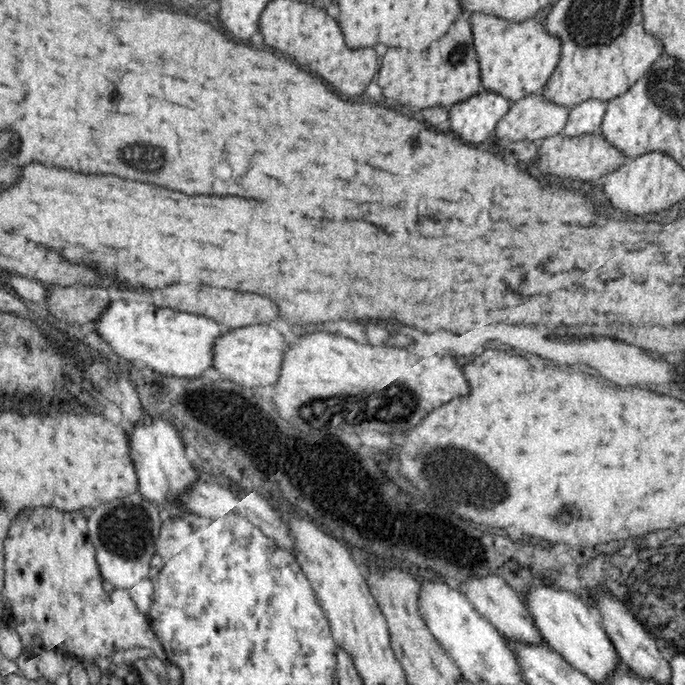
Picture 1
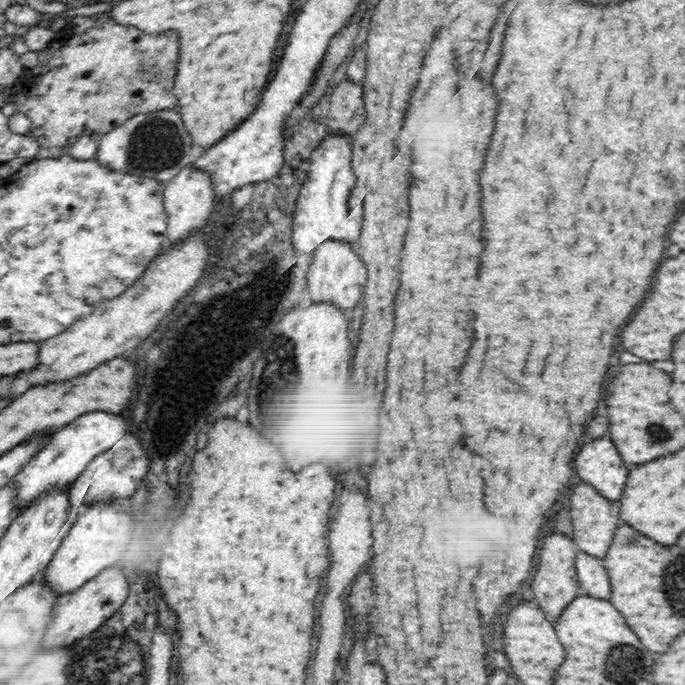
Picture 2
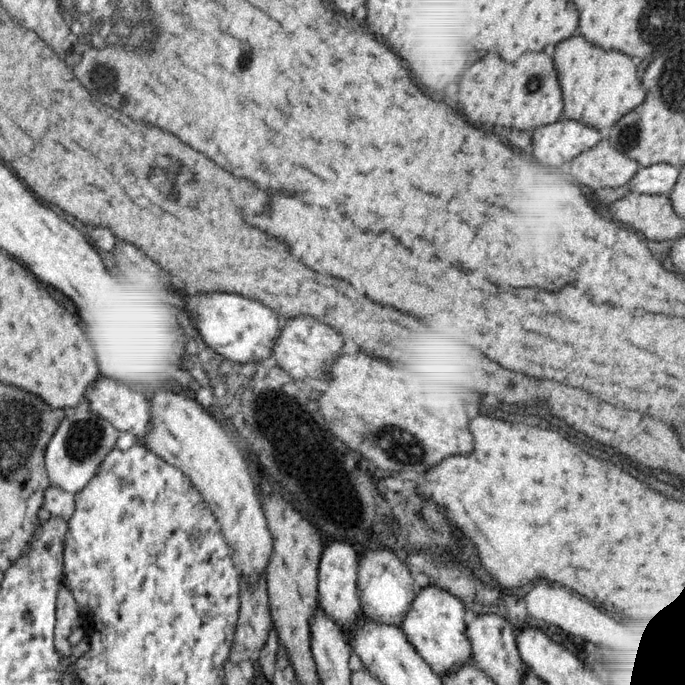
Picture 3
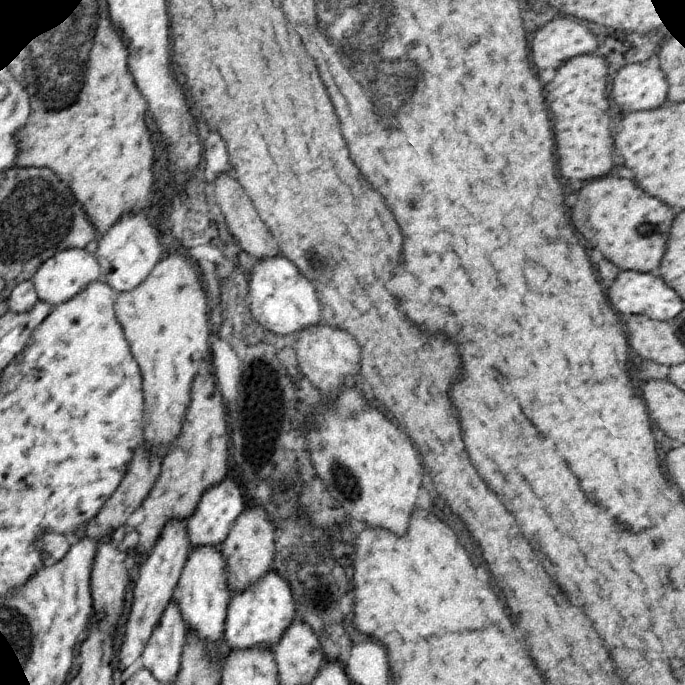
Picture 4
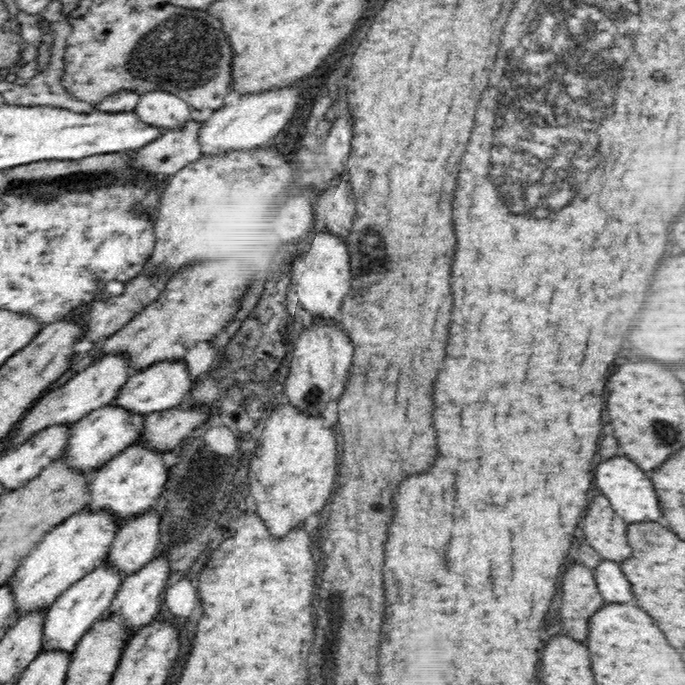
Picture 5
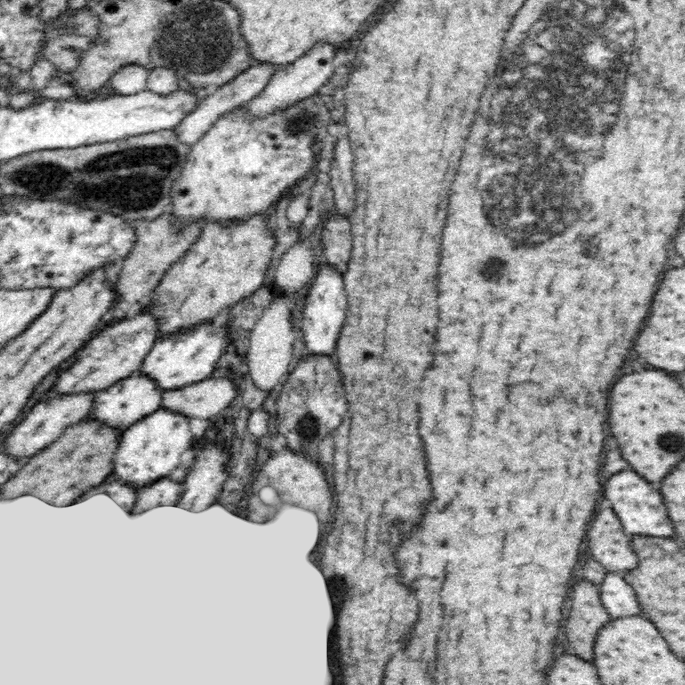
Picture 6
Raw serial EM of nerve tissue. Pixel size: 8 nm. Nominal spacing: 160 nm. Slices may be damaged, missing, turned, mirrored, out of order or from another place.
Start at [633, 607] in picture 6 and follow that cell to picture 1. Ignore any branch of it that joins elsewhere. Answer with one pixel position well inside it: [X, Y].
[586, 117]

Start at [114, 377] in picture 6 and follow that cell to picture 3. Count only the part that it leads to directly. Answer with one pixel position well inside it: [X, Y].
[331, 647]

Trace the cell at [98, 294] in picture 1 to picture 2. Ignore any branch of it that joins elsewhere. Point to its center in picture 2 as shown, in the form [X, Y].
[347, 112]

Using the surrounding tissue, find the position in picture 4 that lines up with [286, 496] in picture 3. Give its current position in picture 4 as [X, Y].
[214, 443]

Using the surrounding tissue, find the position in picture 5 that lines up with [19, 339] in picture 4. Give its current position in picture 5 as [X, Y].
[82, 147]

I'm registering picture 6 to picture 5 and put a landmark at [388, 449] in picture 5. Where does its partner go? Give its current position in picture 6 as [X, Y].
[386, 459]

